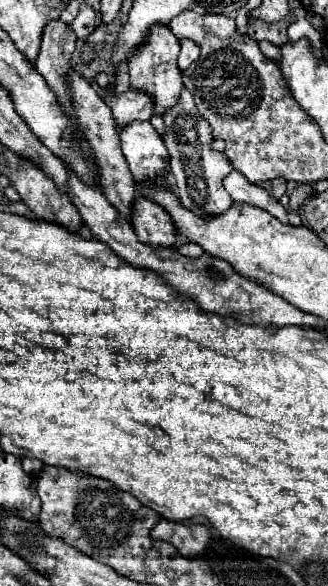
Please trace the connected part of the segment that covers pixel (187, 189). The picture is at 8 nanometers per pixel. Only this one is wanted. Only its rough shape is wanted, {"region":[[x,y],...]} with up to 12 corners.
{"region":[[184,90],[164,114],[178,196],[200,216],[232,206],[232,166]]}

